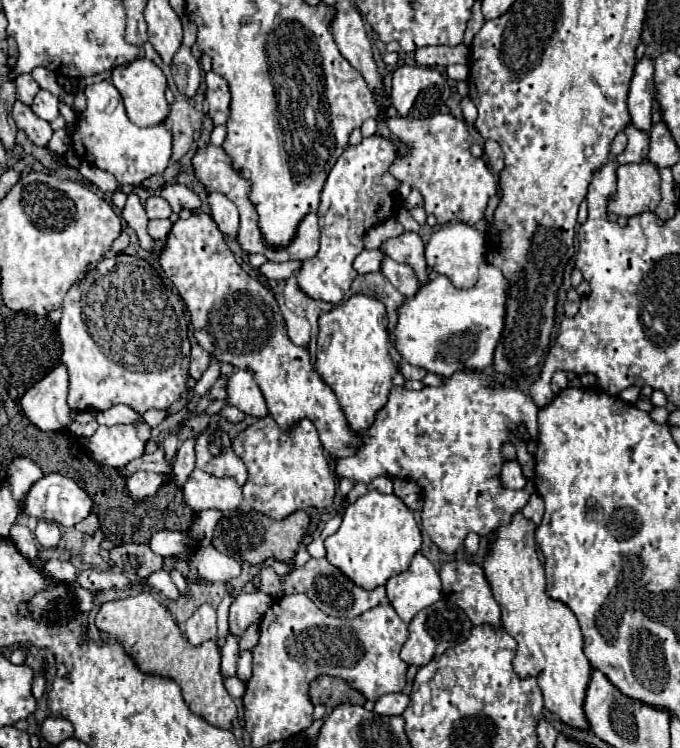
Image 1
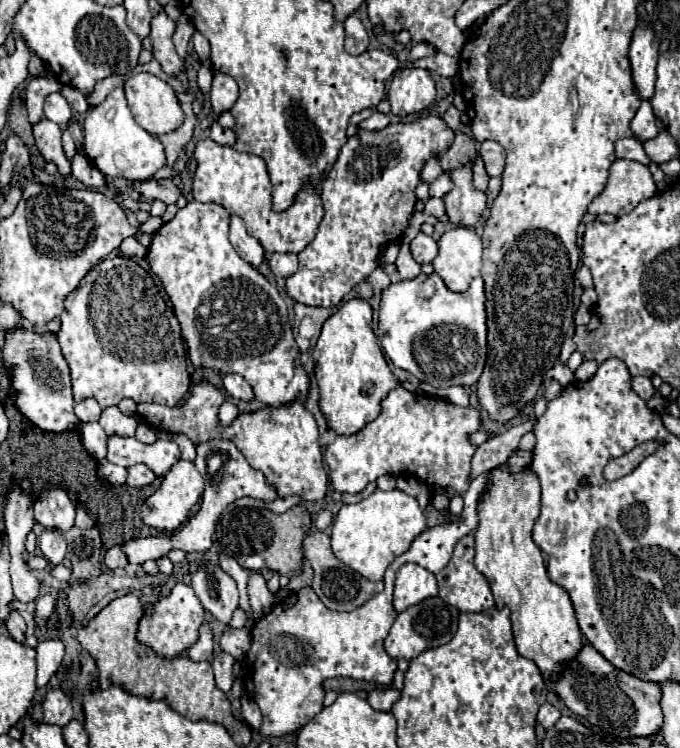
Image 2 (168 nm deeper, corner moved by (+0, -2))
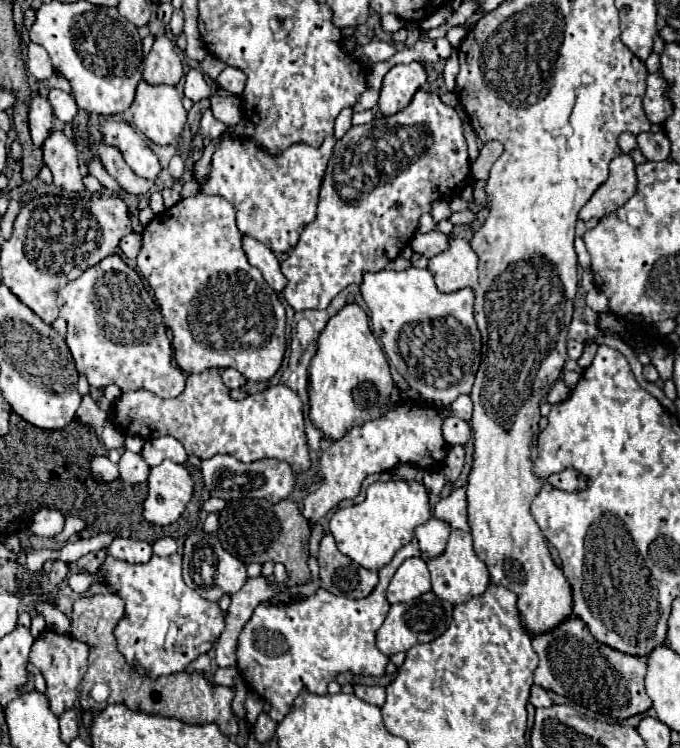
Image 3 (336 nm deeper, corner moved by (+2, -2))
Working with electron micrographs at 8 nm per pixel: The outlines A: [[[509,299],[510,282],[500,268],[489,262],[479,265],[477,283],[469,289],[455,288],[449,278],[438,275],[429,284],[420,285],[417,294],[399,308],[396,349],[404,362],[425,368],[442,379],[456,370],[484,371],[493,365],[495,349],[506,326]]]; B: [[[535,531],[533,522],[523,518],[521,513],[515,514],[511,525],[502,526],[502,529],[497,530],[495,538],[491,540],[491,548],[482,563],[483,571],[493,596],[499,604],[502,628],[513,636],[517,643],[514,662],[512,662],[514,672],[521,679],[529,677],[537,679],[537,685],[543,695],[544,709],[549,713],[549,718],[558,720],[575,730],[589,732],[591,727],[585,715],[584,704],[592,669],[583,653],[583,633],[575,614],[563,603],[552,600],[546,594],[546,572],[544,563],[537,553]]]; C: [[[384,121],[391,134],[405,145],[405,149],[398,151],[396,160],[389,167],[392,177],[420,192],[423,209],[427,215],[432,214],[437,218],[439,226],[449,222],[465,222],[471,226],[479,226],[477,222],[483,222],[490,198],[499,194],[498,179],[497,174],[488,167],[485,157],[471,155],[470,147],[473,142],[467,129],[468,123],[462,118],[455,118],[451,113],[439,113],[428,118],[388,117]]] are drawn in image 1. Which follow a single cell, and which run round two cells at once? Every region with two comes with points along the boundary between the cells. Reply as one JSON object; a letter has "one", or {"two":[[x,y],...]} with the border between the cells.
{"A":"one","B":"one","C":"one"}

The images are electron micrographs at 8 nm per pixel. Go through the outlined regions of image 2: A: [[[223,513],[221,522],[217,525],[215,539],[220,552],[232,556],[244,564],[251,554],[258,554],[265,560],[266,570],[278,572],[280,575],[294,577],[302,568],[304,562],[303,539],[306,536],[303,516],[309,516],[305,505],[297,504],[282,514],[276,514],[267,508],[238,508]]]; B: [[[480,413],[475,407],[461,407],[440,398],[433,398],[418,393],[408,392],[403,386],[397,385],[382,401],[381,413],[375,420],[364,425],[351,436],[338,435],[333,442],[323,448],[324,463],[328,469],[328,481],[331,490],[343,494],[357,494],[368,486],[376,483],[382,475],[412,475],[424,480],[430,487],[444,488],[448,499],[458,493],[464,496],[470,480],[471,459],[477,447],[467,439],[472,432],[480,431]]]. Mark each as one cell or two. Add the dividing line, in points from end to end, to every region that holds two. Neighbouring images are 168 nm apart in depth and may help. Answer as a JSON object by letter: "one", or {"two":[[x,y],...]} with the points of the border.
{"A":"one","B":"one"}

